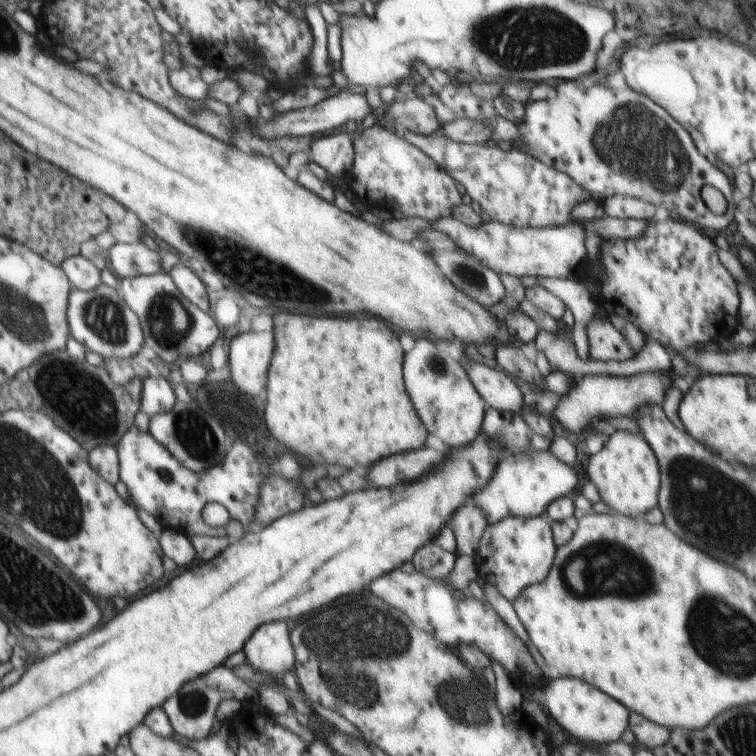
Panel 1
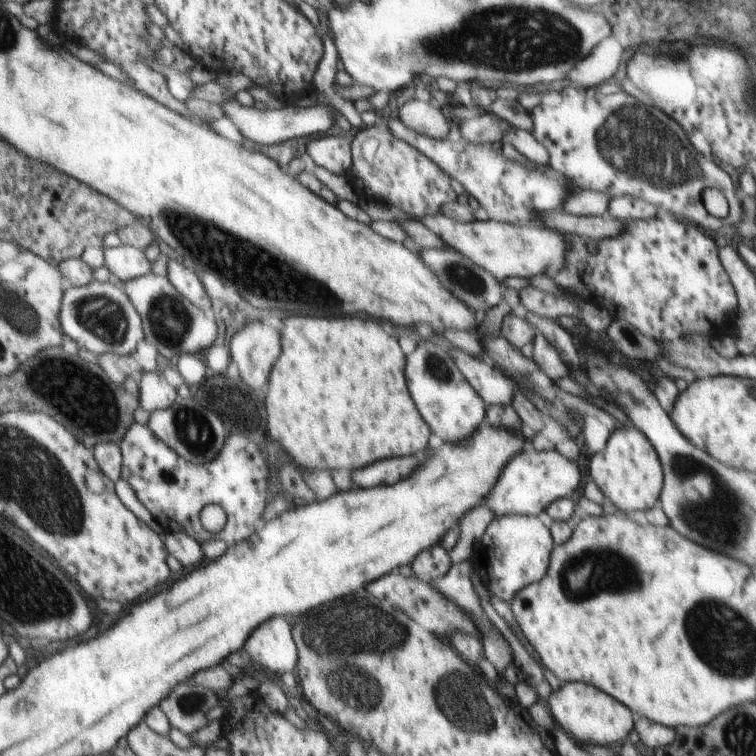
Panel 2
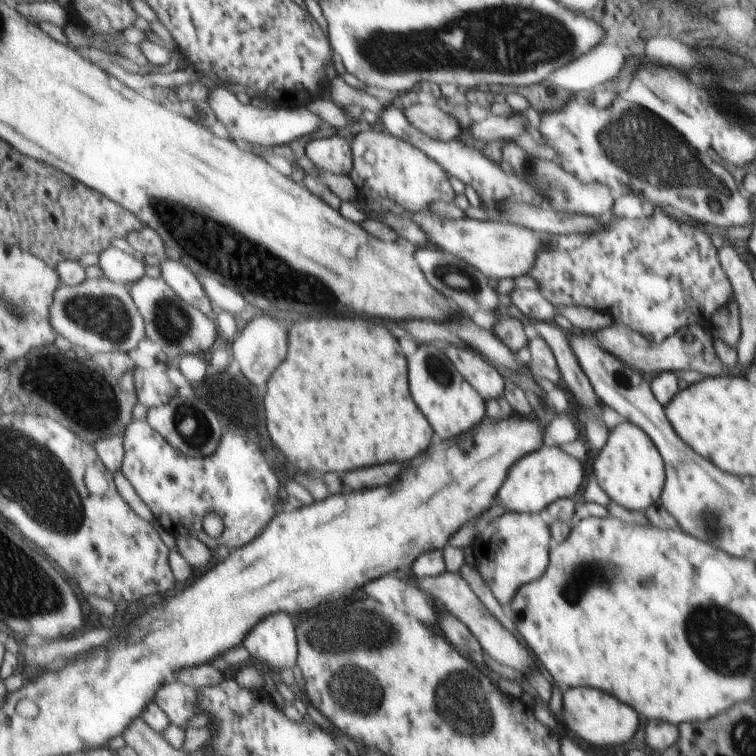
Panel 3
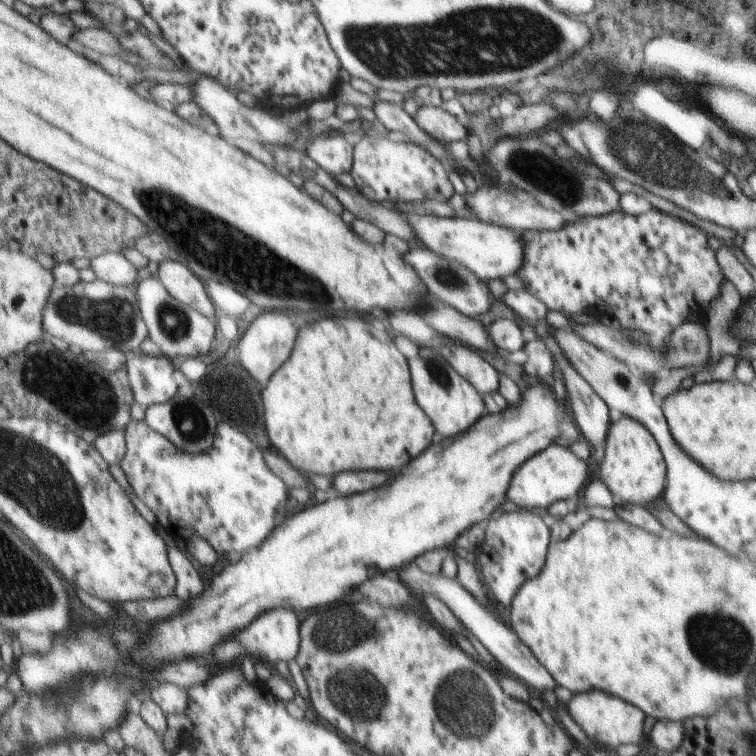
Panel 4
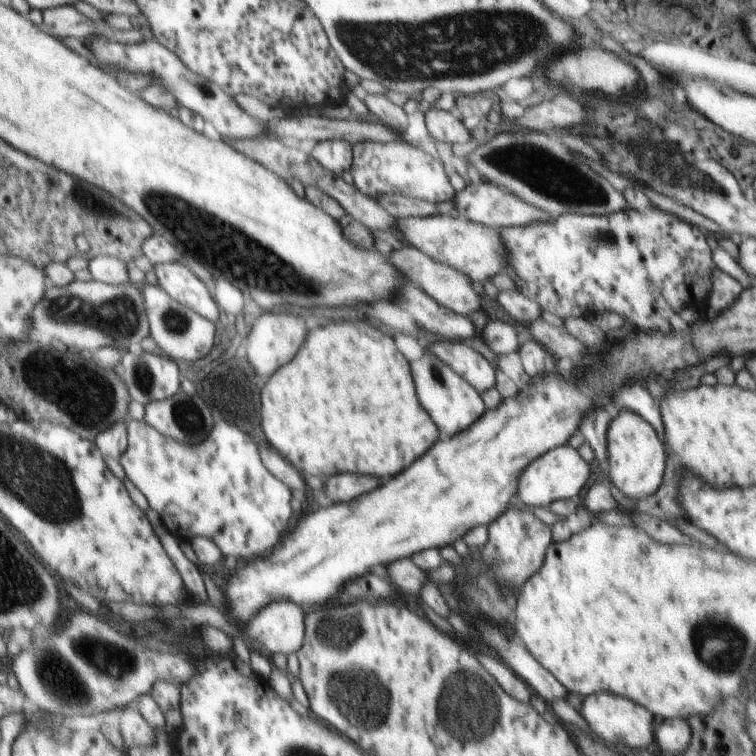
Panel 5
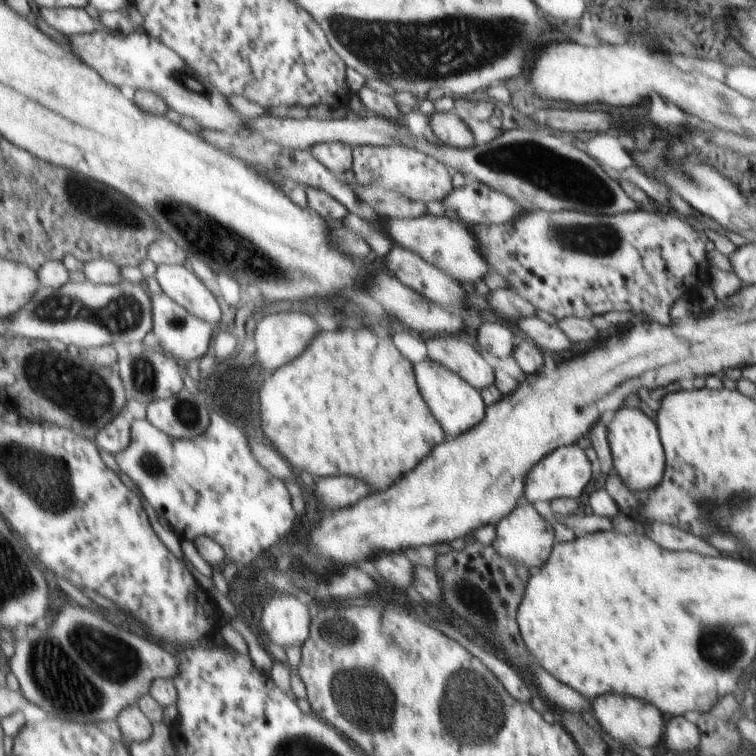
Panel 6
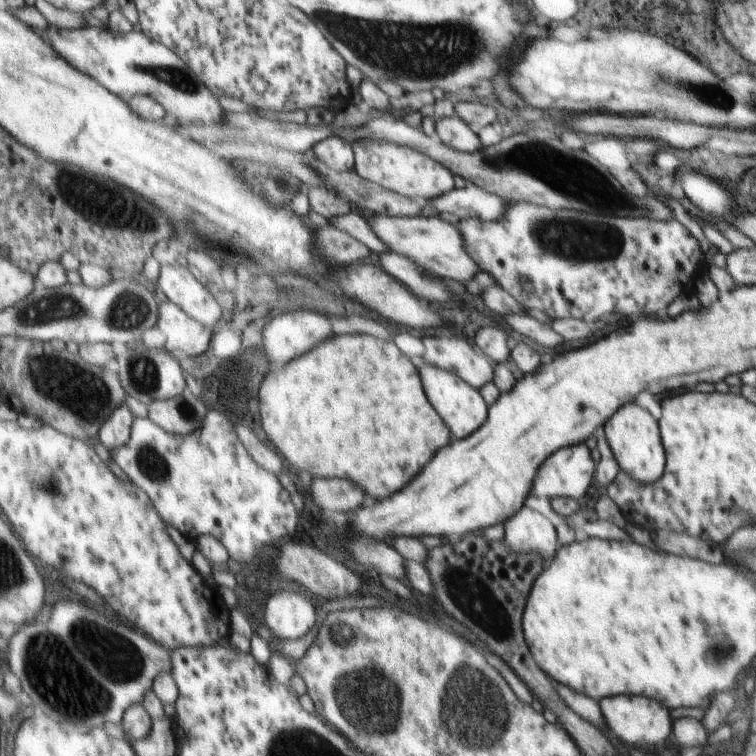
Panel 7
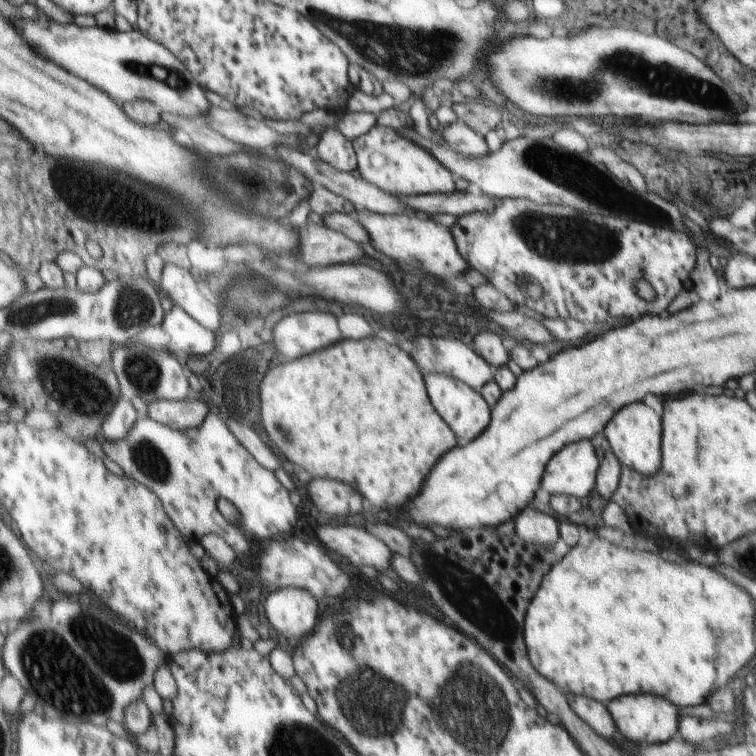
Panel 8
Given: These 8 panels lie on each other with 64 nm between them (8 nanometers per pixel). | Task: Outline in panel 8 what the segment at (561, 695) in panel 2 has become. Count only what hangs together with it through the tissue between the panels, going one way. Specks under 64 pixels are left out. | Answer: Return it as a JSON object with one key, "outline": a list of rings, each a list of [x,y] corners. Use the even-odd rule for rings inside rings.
{"outline":[[[639,693],[633,696],[619,696],[613,700],[613,704],[607,704],[607,708],[617,732],[622,734],[627,741],[633,743],[667,743],[675,734],[677,728],[677,708],[665,697],[653,696],[653,694]]]}

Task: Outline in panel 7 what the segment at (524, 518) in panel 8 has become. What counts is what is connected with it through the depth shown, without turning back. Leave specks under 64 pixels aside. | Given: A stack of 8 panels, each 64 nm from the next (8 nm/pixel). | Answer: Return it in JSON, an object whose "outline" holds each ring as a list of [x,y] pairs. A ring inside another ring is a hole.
{"outline":[[[521,508],[515,520],[517,524],[513,524],[513,518],[505,522],[503,540],[509,542],[515,552],[535,551],[542,556],[544,564],[551,564],[551,554],[555,552],[559,541],[549,517],[541,515],[537,508]]]}

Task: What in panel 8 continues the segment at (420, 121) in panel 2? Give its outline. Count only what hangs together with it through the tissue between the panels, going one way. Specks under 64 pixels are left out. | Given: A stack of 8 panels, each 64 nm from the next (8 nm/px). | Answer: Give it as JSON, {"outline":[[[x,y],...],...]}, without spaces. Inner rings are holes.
{"outline":[[[455,122],[443,128],[445,146],[456,153],[475,158],[484,157],[490,152],[484,137],[472,126],[468,127],[461,122]]]}

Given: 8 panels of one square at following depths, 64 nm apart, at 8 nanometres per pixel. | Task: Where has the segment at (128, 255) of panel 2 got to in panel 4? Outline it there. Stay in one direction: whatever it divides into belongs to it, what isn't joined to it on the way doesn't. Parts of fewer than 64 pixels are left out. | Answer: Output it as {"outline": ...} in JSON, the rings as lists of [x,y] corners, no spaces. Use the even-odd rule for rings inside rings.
{"outline":[[[109,251],[103,256],[92,260],[91,268],[99,279],[114,285],[130,285],[135,287],[139,283],[137,269],[123,253]]]}

